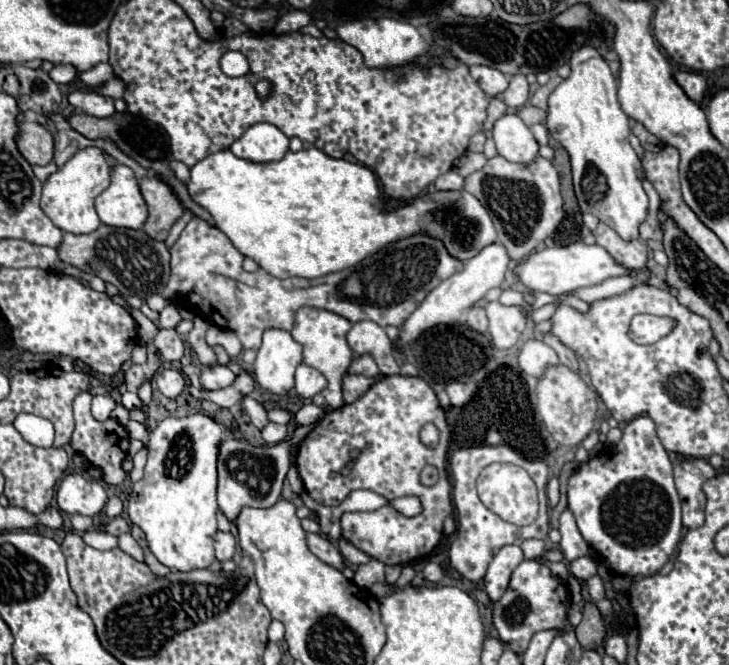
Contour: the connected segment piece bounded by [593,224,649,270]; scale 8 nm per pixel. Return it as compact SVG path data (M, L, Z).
M599 224L595 230L595 240L599 246L603 246L617 264L625 266L627 270L633 268L641 268L647 262L647 244L643 240L633 240L633 242L625 242L621 240L607 224Z

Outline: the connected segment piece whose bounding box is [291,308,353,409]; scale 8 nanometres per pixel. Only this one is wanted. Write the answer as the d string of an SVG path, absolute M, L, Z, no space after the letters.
M299 308L295 316L295 326L291 330L293 340L297 340L303 346L303 362L307 366L317 368L328 380L328 386L312 399L313 404L321 408L337 409L343 406L341 398L341 376L347 372L353 360L353 352L345 340L347 332L351 328L351 322L345 320L339 314L333 314L329 310L319 308Z

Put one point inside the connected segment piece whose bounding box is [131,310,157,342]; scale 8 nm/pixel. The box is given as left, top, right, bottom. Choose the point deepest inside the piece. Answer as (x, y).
(147, 330)

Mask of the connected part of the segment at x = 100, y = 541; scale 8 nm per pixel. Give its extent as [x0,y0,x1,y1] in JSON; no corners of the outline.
[81,530,117,550]

